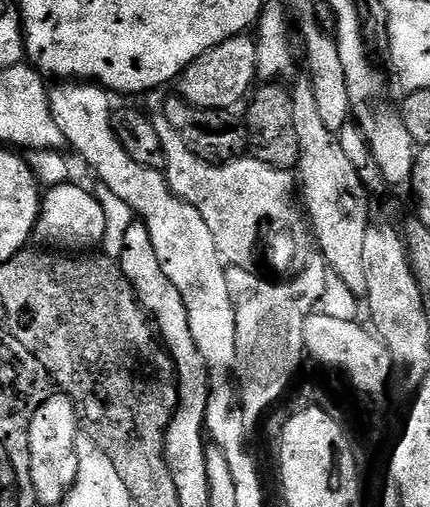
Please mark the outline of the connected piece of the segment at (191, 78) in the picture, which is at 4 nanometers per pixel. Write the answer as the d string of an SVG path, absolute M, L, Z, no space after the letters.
M246 33L234 35L196 57L196 61L188 64L178 76L177 94L193 107L203 107L209 111L230 109L226 107L232 106L237 99L245 100L251 90L252 77L255 76L258 63L255 40L251 36L249 39L248 36Z

